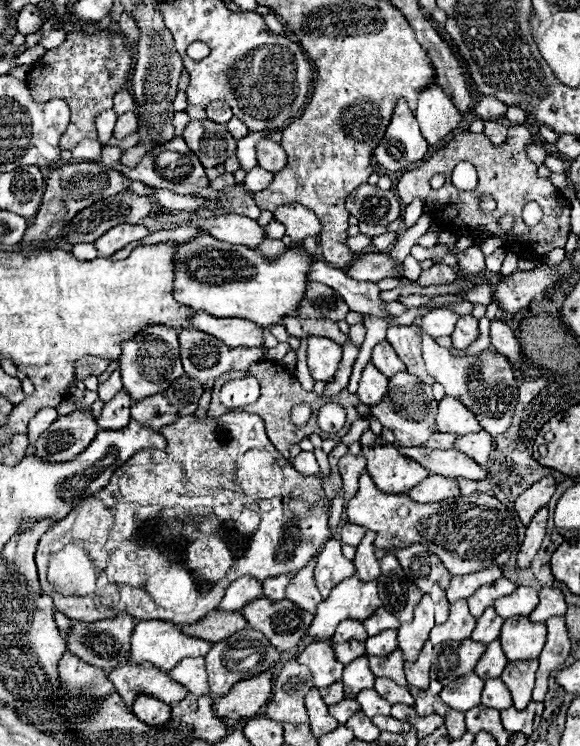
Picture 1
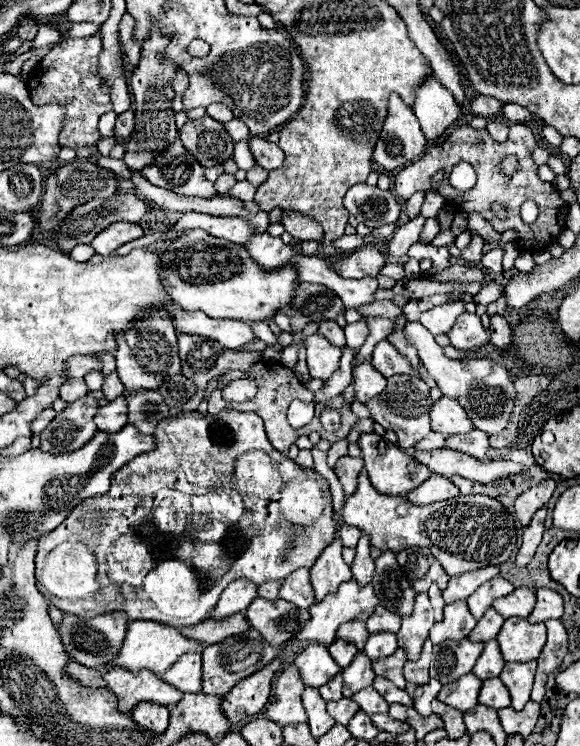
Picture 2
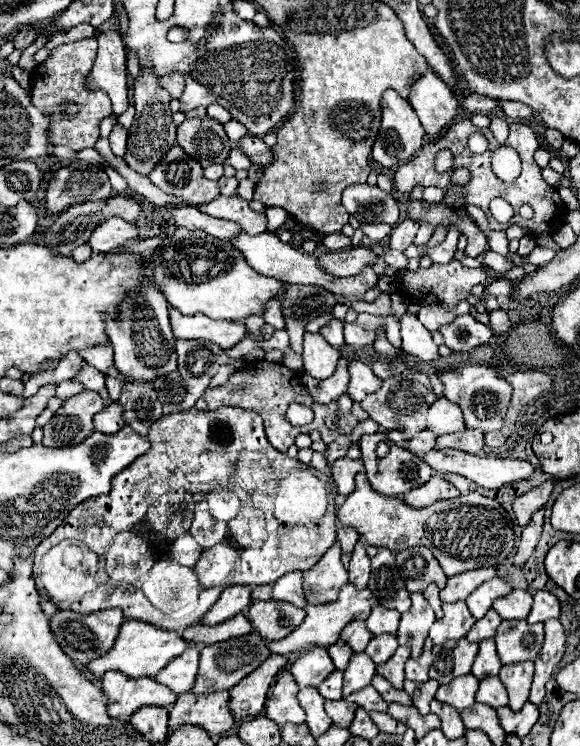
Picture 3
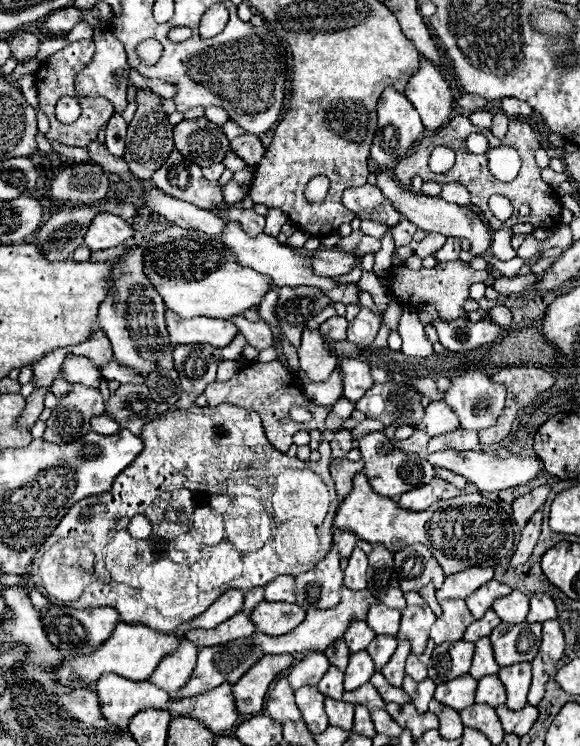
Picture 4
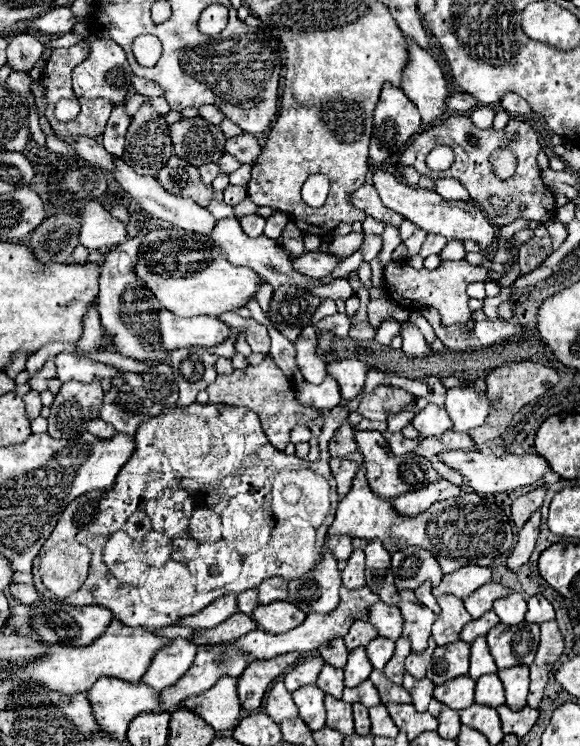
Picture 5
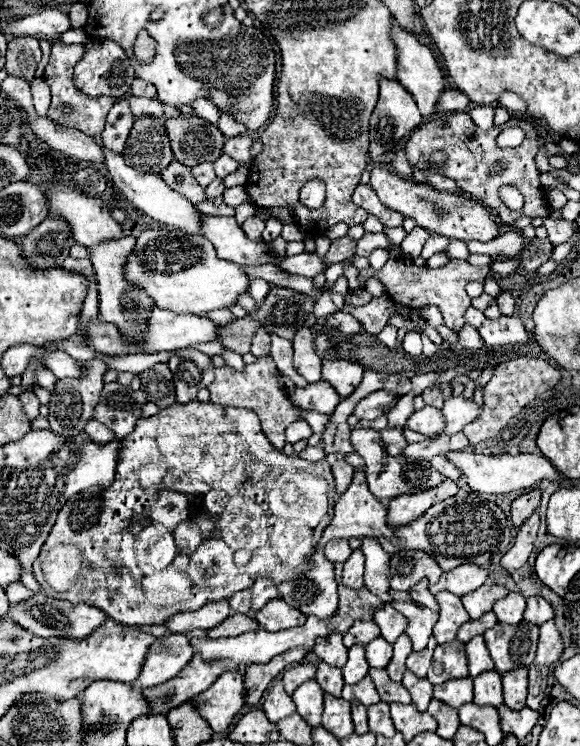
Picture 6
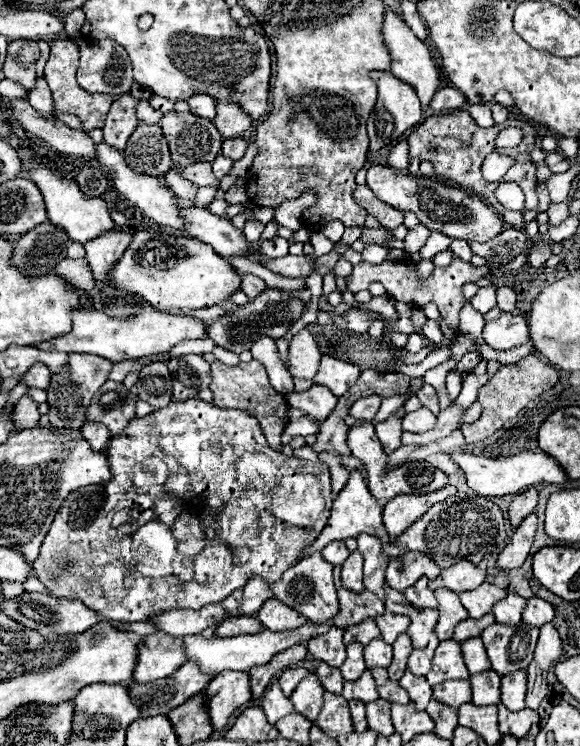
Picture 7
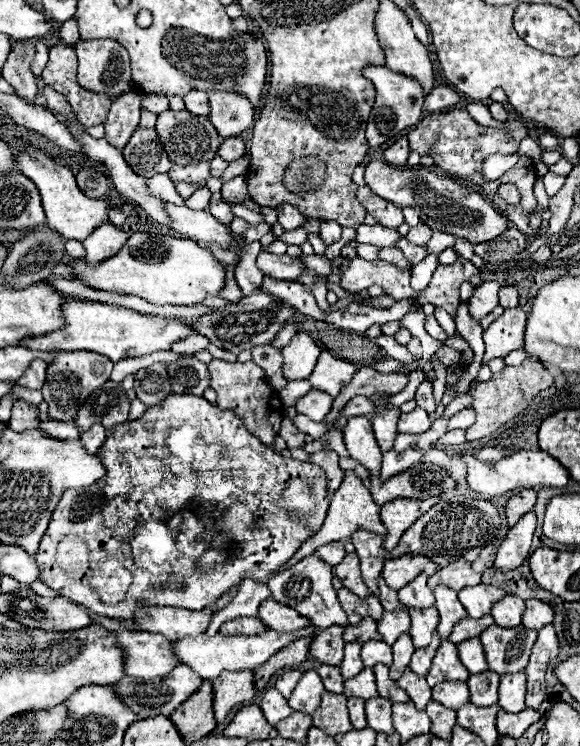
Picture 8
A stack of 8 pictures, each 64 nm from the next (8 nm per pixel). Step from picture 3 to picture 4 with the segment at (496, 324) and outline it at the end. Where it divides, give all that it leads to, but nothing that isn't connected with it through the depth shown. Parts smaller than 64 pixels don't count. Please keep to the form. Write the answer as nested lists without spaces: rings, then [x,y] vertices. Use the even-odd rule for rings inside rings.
[[[494,306],[490,310],[490,320],[496,322],[500,328],[508,330],[510,328],[510,322],[512,322],[512,314],[510,314],[510,310],[506,306]]]

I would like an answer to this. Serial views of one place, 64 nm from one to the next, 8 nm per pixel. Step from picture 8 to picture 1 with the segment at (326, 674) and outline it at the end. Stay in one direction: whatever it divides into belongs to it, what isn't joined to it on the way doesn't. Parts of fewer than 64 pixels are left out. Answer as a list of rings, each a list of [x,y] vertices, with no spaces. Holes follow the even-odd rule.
[[[336,682],[336,684],[328,686],[328,688],[320,688],[320,696],[322,696],[322,700],[326,704],[336,704],[336,702],[344,700],[344,692],[342,692],[340,682]]]

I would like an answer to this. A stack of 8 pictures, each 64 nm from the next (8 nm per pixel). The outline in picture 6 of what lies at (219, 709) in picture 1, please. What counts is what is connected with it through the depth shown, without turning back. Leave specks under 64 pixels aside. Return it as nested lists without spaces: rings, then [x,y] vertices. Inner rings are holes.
[[[290,650],[288,654],[280,654],[272,658],[268,664],[248,664],[244,670],[244,690],[246,690],[246,704],[256,706],[264,694],[264,690],[270,686],[270,682],[284,670],[284,666],[296,664],[304,658],[306,650]]]

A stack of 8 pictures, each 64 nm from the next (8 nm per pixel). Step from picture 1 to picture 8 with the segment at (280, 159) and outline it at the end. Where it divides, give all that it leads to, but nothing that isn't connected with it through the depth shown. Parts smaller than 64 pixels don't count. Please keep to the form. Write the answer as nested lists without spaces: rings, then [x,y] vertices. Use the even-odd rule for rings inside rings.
[[[228,138],[220,144],[220,150],[218,150],[218,156],[232,162],[232,160],[238,160],[246,154],[246,142],[242,138]]]

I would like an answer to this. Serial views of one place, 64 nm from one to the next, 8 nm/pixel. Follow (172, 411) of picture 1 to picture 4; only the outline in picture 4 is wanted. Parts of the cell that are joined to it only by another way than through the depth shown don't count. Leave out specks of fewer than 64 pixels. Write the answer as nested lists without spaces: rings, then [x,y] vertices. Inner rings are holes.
[[[122,384],[106,402],[106,412],[132,434],[140,436],[144,424],[158,418],[158,404],[152,400],[146,384]]]

